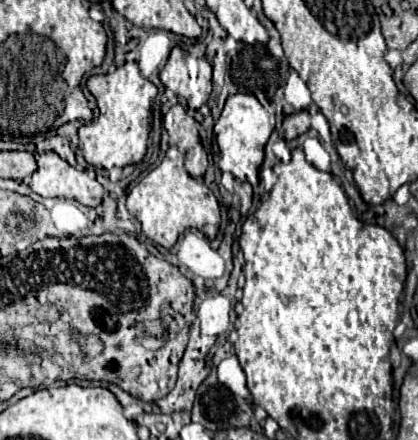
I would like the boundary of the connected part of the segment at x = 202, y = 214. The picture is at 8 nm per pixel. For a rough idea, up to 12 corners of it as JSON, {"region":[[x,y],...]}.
{"region":[[174,147],[128,193],[142,233],[166,249],[186,229],[214,239],[218,199]]}

